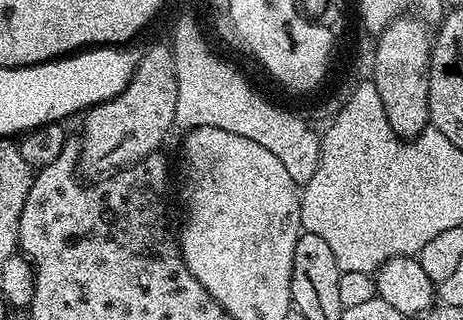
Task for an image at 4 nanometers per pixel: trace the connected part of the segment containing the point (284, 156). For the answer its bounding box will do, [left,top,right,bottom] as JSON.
[173,18,320,185]

